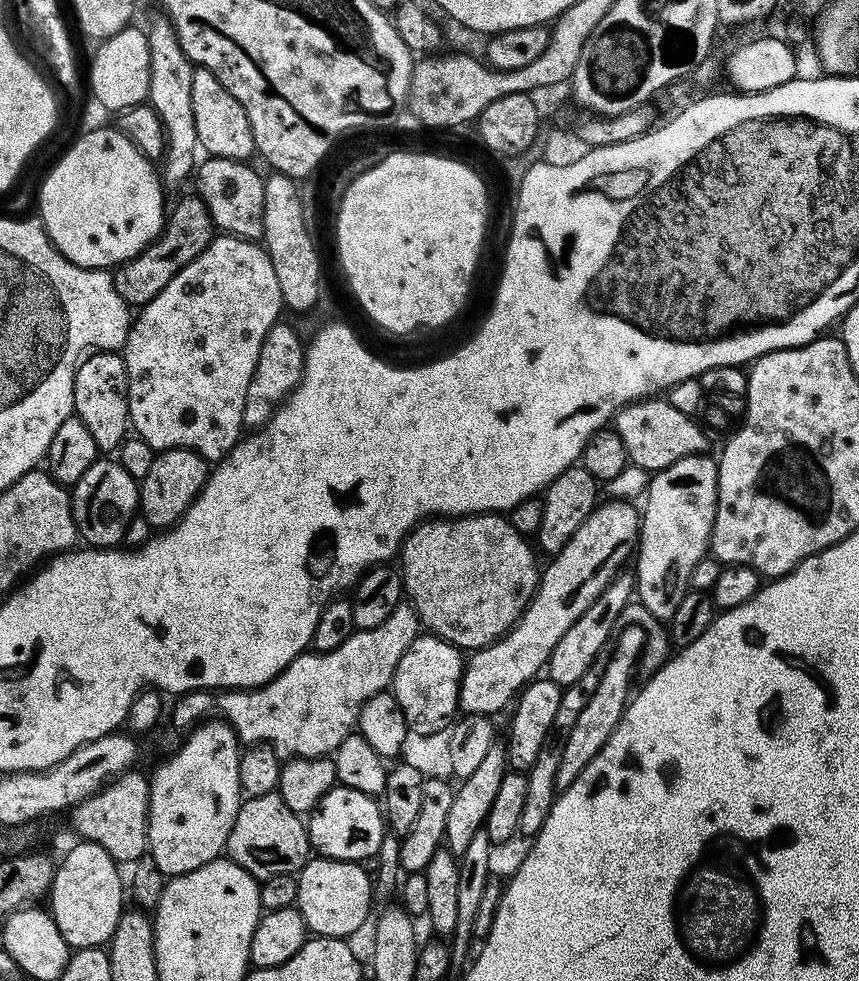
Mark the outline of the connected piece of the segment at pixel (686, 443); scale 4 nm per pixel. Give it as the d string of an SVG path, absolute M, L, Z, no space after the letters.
M649 398L628 404L620 409L614 417L614 427L619 437L622 438L623 445L626 446L629 461L649 472L657 472L664 470L686 455L707 453L710 450L707 436L694 421L696 420L689 415L674 408L667 399Z

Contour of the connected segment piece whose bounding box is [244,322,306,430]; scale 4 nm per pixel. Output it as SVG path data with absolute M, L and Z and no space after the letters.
M276 323L270 334L266 334L266 342L262 342L262 350L258 354L258 366L254 366L254 374L250 378L250 390L246 390L244 423L252 430L265 424L274 415L304 376L305 341L300 341L299 334L284 323Z

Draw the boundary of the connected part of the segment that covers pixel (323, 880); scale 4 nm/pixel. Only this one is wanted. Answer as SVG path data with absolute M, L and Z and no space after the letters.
M312 858L296 876L298 898L295 907L300 909L309 933L318 936L352 938L368 920L372 908L374 880L363 863L350 860Z

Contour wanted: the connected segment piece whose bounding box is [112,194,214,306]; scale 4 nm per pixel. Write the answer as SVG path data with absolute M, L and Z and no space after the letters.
M199 194L191 195L182 197L173 208L171 205L164 231L139 256L119 265L112 272L114 286L125 304L143 306L151 302L182 269L202 254L202 250L206 250L206 246L210 246L214 225L206 210L206 202L202 202Z

